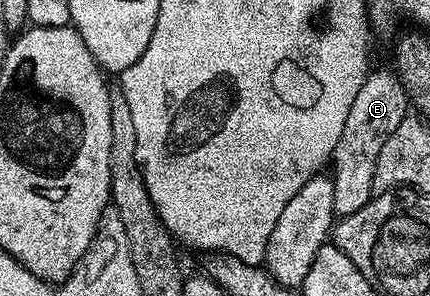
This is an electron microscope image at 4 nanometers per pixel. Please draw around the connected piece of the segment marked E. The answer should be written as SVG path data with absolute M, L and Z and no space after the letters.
M373 68L364 78L358 96L350 106L350 115L346 115L342 139L338 139L338 147L332 152L330 173L334 183L334 211L337 218L366 207L366 203L372 200L374 167L378 167L378 155L382 155L382 147L386 139L394 135L398 123L402 123L402 119L409 116L408 92L404 90L399 76L389 69Z

